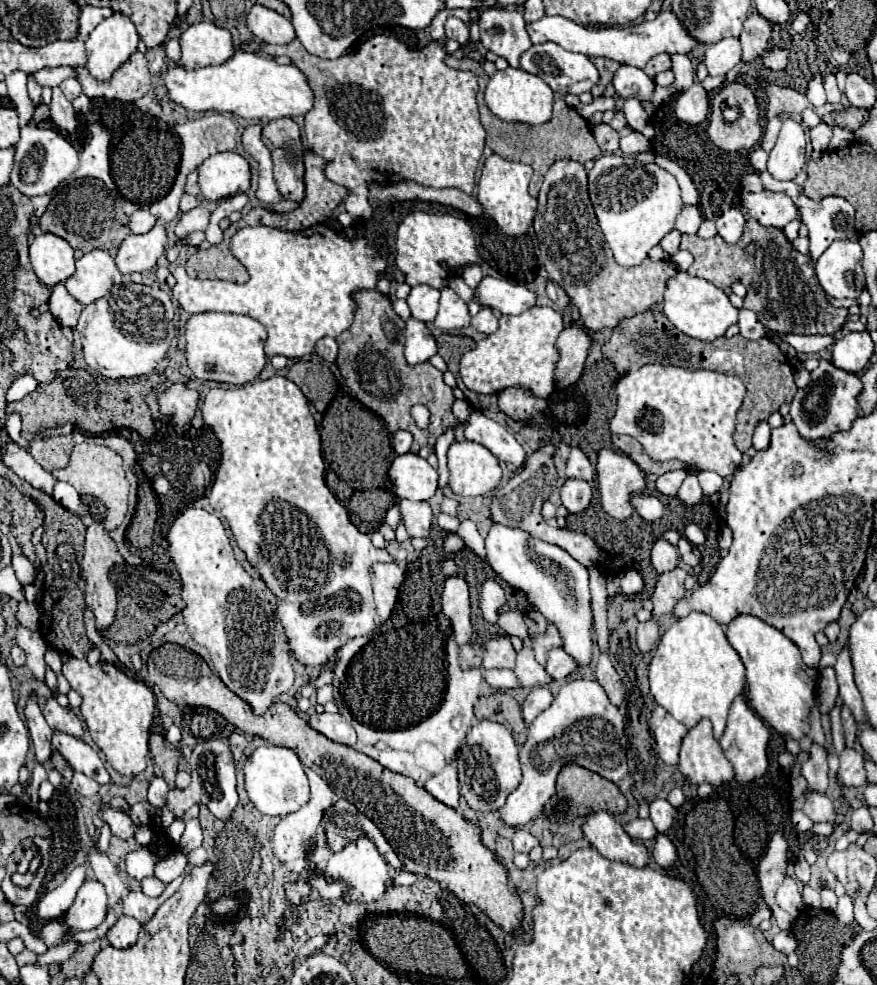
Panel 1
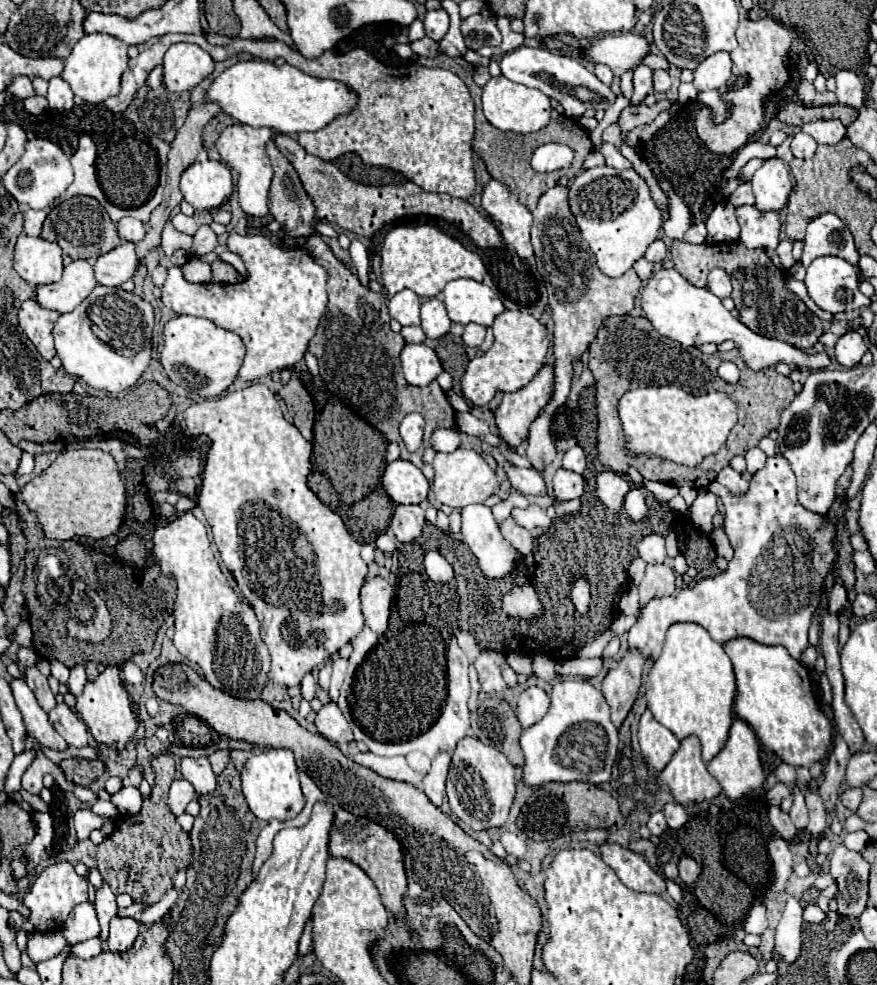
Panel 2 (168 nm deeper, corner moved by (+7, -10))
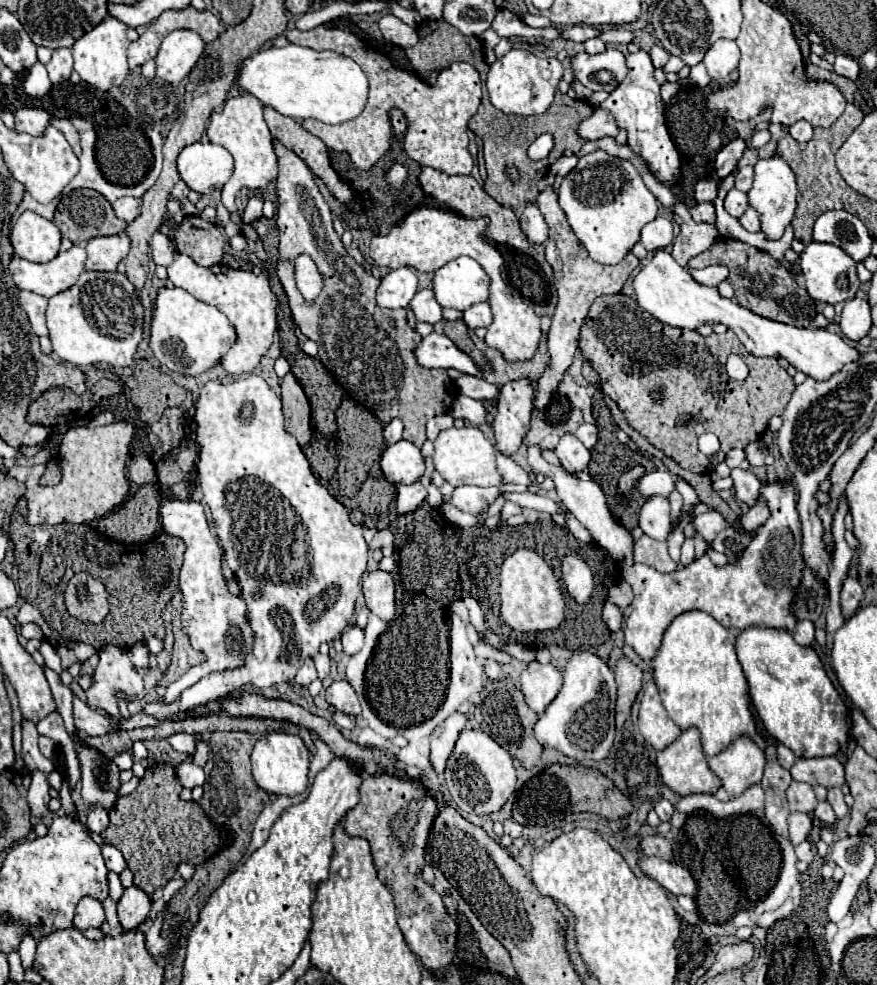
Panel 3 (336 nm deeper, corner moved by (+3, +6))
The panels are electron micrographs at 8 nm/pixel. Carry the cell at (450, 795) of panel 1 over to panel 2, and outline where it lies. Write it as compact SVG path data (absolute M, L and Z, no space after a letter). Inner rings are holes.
M447 752L437 754L433 758L431 770L423 778L423 792L435 806L441 806L445 800L445 780L447 780L449 764L451 764L451 756Z

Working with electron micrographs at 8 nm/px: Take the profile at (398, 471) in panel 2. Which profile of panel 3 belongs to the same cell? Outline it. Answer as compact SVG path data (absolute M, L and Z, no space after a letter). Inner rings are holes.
M399 440L383 452L381 470L391 484L413 484L425 472L425 458L413 442Z

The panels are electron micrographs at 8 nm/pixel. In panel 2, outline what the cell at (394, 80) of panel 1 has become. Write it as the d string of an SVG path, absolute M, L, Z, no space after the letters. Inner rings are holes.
M165 34L151 48L129 60L129 70L123 74L121 82L121 92L105 100L105 106L111 112L123 112L131 104L137 90L145 84L149 72L163 62L163 54L175 42L197 44L207 50L215 62L227 60L239 52L251 52L253 58L263 60L275 60L281 56L287 64L311 76L345 82L359 94L357 108L345 116L335 118L329 126L317 132L301 132L299 144L305 148L307 154L331 162L347 152L355 152L361 156L363 164L391 168L427 192L445 192L463 200L471 198L475 190L475 172L471 160L475 106L467 86L451 70L427 68L414 63L393 68L381 64L363 48L353 48L345 54L335 54L327 50L319 58L309 60L279 40L263 42L235 38L225 46L211 46L203 34Z

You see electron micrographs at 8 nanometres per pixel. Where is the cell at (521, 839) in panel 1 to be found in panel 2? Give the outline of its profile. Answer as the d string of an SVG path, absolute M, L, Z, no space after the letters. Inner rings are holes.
M511 832L501 834L501 844L507 850L507 854L513 854L515 858L523 858L525 852L527 852L525 840L521 836L517 836L517 834L511 834Z

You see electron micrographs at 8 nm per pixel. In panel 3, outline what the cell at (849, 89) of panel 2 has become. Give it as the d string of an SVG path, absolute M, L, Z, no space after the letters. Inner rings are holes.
M839 54L839 56L835 58L833 68L835 68L835 72L837 72L839 76L845 76L845 78L849 78L849 80L857 80L857 78L859 78L859 72L861 72L859 62L857 62L855 58L851 58L851 56L845 56L845 54Z

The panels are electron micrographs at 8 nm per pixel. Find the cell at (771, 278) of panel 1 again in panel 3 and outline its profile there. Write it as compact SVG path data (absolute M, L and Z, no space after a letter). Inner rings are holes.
M721 238L709 250L693 256L687 266L691 270L695 270L701 266L705 268L709 264L725 264L729 268L727 282L733 286L737 302L741 306L749 308L751 312L755 312L763 318L769 318L775 322L785 322L785 324L799 326L799 328L813 326L813 320L817 316L815 300L809 296L809 292L803 286L799 286L791 278L789 270L779 260L775 260L769 252L749 246L735 238Z

